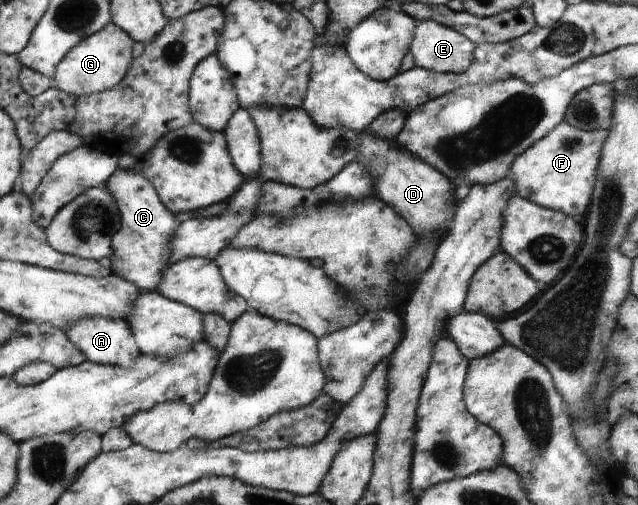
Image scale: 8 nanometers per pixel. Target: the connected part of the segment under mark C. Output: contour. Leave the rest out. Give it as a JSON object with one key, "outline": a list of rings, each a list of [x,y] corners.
{"outline":[[[116,168],[116,172],[107,178],[105,186],[121,216],[120,230],[112,237],[114,252],[107,263],[114,270],[114,275],[132,282],[140,290],[146,290],[146,293],[156,291],[170,264],[171,242],[180,222],[162,202],[152,182],[142,174]]]}

